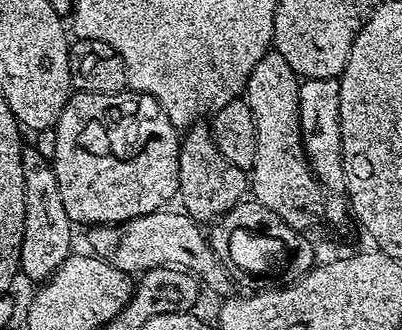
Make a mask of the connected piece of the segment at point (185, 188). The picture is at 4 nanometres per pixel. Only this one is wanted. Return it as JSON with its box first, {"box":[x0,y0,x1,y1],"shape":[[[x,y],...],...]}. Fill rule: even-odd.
{"box":[179,124,247,224],"shape":[[[194,124],[184,131],[179,148],[179,195],[180,209],[198,224],[212,223],[226,214],[232,206],[242,201],[247,194],[246,171],[235,168],[213,139],[208,125]]]}

